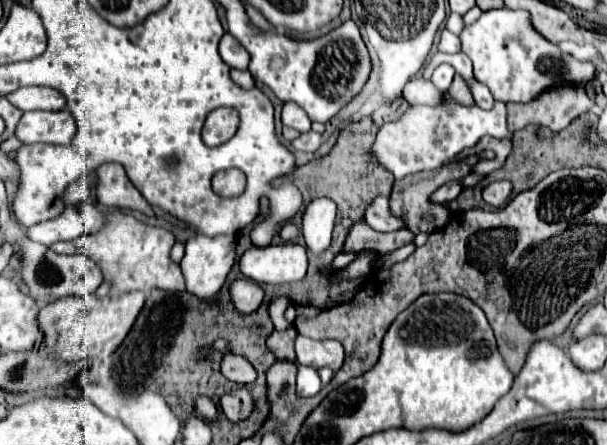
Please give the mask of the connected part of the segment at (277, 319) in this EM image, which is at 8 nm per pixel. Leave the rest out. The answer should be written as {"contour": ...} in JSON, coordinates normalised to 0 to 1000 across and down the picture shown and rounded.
{"contour":[[[448,667],[448,681],[442,681],[442,703],[448,712],[448,726],[455,735],[455,744],[468,744],[474,739],[474,721],[470,717],[470,699],[476,688],[476,674],[471,667]]]}

